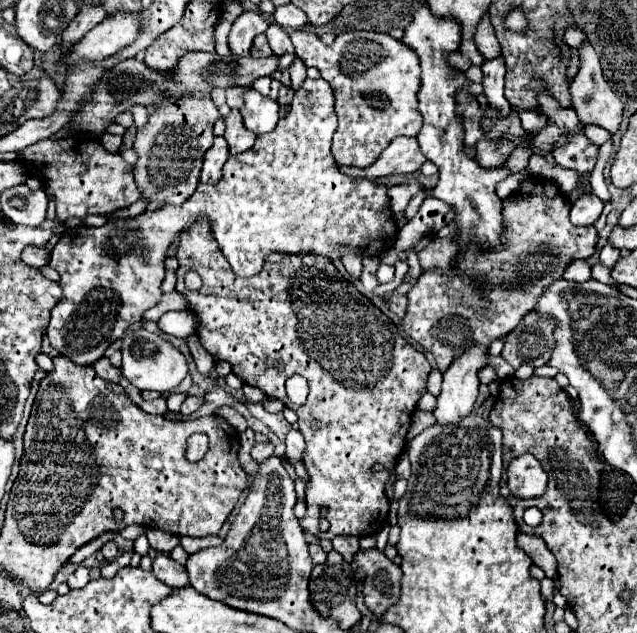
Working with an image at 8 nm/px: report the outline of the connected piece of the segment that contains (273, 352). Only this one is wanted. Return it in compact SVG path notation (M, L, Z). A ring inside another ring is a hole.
M200 216L192 226L186 229L186 232L179 236L178 246L178 262L180 262L180 268L176 270L176 276L178 276L178 284L176 284L176 292L184 296L184 300L188 302L188 312L194 314L196 318L196 334L202 342L202 346L216 358L216 360L226 360L230 366L232 366L232 372L244 380L246 384L250 386L256 386L260 388L268 398L276 398L280 402L286 402L288 408L292 408L296 414L298 414L298 420L300 420L300 432L306 440L306 450L304 450L304 466L310 474L310 484L306 486L306 516L300 520L300 526L310 532L312 536L316 538L328 538L332 540L334 536L338 534L352 534L352 536L376 536L384 524L388 524L388 508L390 508L390 500L386 498L384 494L384 484L386 480L390 478L390 470L394 468L396 460L402 456L404 452L404 446L406 446L406 434L410 430L410 424L412 424L412 414L416 410L416 404L420 400L420 396L426 392L426 378L432 370L430 362L426 360L426 356L422 352L418 352L416 348L412 348L400 334L398 334L398 328L394 322L390 322L390 318L386 314L382 314L350 280L346 280L338 270L336 266L328 260L328 258L322 258L318 254L278 254L278 256L272 256L268 258L268 266L264 266L264 270L260 270L260 274L256 278L238 278L236 274L232 274L232 268L228 266L228 260L220 254L218 250L217 242L212 238L210 232L210 224L208 218ZM188 270L194 270L200 274L200 278L208 278L210 282L204 284L200 290L186 290L184 288L184 274ZM294 374L300 374L308 380L308 386L310 386L310 394L308 394L308 402L302 404L302 406L296 406L296 404L290 404L288 396L286 396L286 390L284 390L284 382L294 376ZM374 464L382 464L386 474L372 474L372 466ZM322 506L328 506L328 522L330 522L330 528L326 532L320 530L320 508Z

